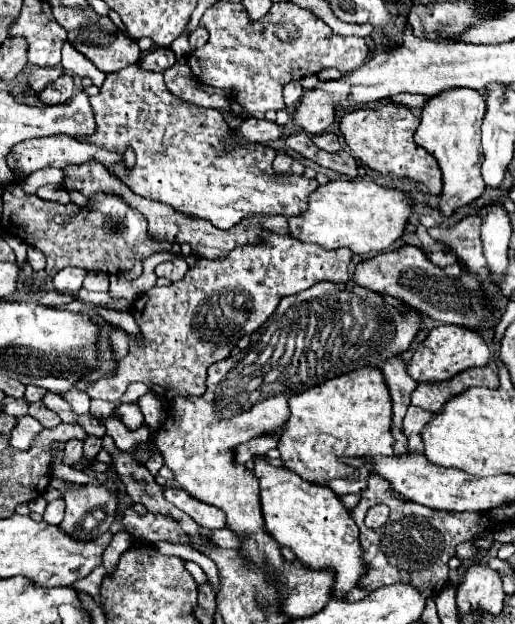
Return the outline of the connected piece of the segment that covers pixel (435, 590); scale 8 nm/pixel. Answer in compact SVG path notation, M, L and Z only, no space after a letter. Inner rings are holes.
M368 479L368 489L360 495L360 503L350 511L352 519L360 525L360 547L366 573L360 577L358 589L380 589L392 583L410 583L418 585L422 595L438 595L448 581L448 559L454 557L456 545L470 541L486 531L494 531L496 519L490 511L466 511L466 513L444 513L428 507L418 507L418 503L406 503L394 497L390 487L382 479ZM376 503L386 503L390 507L390 517L382 529L370 531L364 525L364 515L368 507Z

